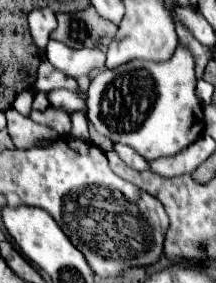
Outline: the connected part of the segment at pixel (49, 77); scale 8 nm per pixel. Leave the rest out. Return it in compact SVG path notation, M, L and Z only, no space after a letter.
M41 63L39 73L37 73L35 91L49 93L51 89L69 89L73 93L79 93L79 85L73 77L55 69L51 63Z

